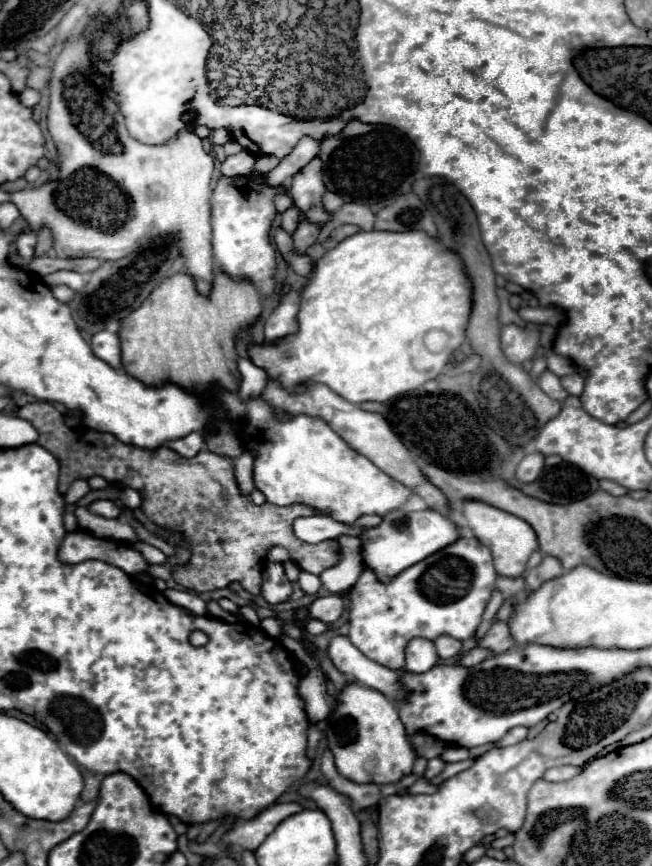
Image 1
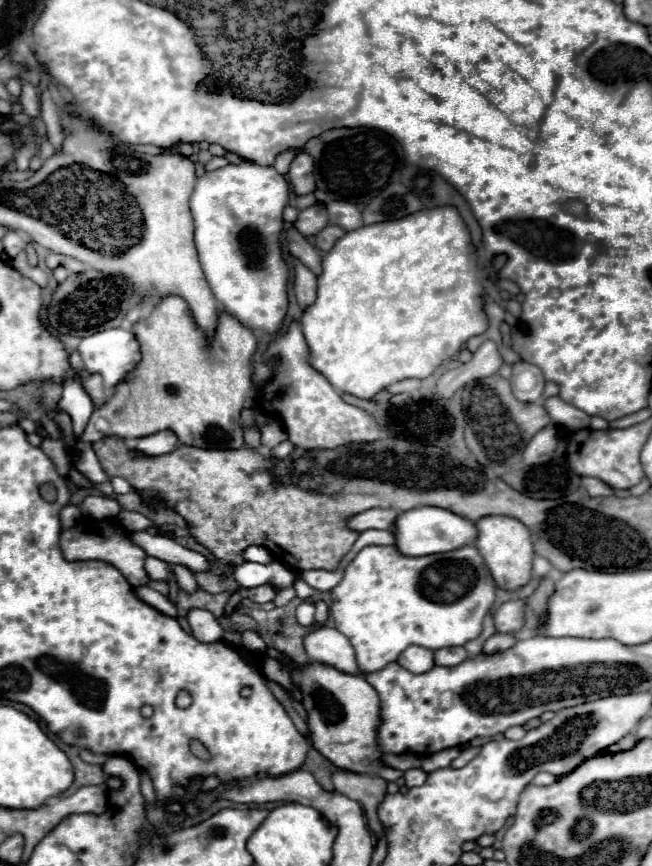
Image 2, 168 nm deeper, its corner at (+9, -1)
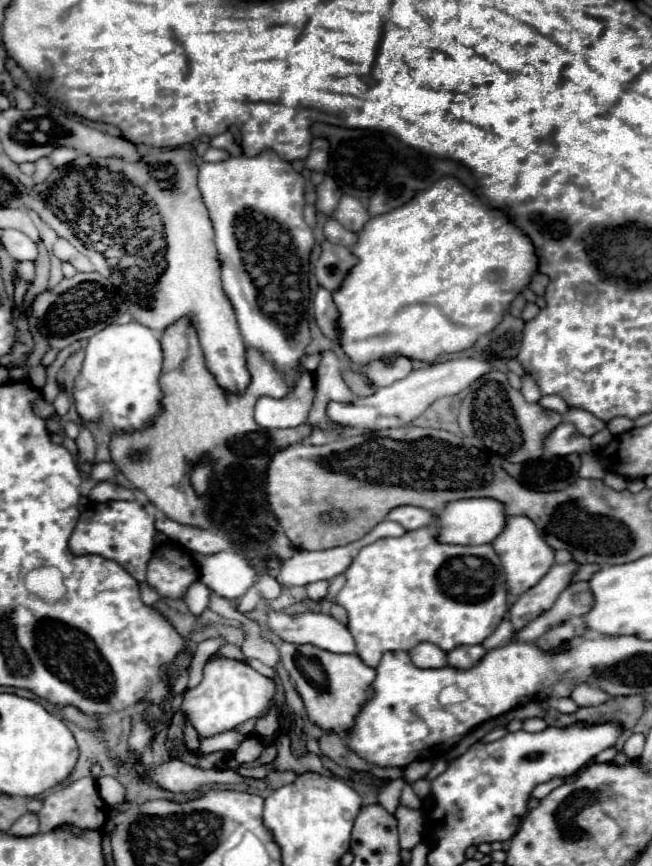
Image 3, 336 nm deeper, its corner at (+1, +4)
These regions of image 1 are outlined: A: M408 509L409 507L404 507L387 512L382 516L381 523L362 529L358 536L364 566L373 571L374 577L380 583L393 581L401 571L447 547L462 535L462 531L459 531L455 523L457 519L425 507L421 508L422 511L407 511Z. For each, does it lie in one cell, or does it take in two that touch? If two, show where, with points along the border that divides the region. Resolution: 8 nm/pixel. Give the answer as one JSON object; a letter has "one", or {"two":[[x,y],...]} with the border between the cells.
{"A":"one"}

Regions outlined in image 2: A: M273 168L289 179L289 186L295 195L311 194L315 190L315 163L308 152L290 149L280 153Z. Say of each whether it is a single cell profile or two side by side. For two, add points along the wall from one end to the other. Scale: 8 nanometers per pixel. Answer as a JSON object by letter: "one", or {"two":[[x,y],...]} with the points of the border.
{"A":{"two":[[302,150],[292,158],[287,175]]}}

